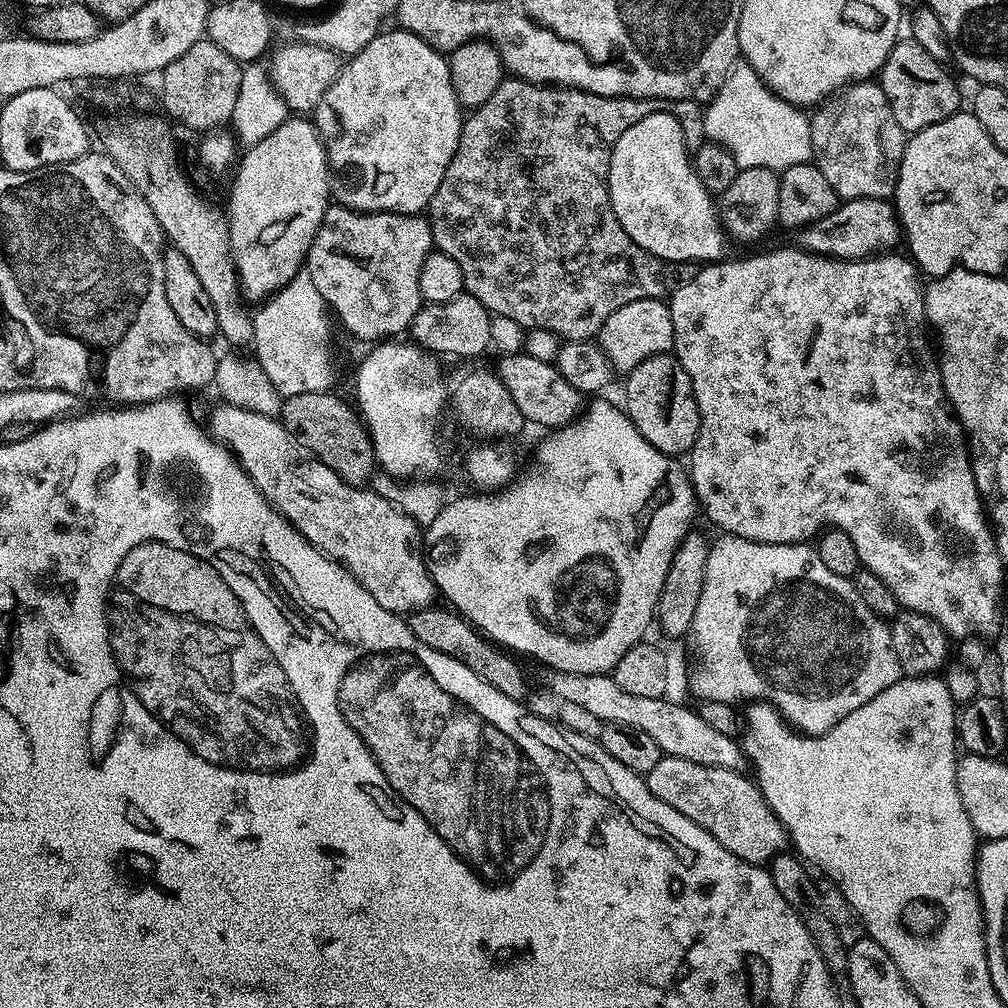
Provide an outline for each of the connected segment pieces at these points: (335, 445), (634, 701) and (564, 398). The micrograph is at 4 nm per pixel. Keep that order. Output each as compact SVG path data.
M324 391L297 394L285 399L278 419L305 453L330 466L330 470L334 470L334 474L338 474L338 478L342 478L350 486L363 488L378 468L376 456L372 453L372 440L357 413L332 395L331 391Z
M552 672L552 692L557 701L574 702L594 713L605 724L622 722L622 726L635 726L642 730L654 742L658 742L661 753L674 758L686 758L686 762L698 762L702 766L715 768L741 767L746 757L741 745L722 730L714 730L710 722L700 717L699 711L687 708L684 704L675 704L672 698L642 698L630 694L614 682L611 675L605 674L570 674L569 672Z
M527 354L501 355L498 361L500 361L500 368L498 367L500 380L506 386L506 390L510 390L518 410L522 410L529 425L541 424L542 427L548 428L547 430L559 430L572 424L581 415L582 394L574 390L574 386L570 386L566 378L562 378L555 363L538 362L538 358Z

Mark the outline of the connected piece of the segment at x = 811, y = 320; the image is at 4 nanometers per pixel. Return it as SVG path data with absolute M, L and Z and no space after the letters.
M799 246L776 248L773 252L762 252L758 256L748 256L745 260L728 260L729 258L724 258L719 262L705 263L701 267L704 269L697 276L690 277L677 292L675 289L671 293L668 309L674 322L674 355L686 370L686 374L690 374L692 393L700 411L700 429L690 453L690 459L692 459L692 468L690 467L692 491L696 494L703 515L705 512L720 527L719 531L729 536L741 536L759 544L802 544L811 541L825 526L831 526L850 534L850 538L854 542L854 550L858 550L858 558L861 565L867 571L878 574L878 578L882 578L882 582L886 582L886 586L890 586L890 590L894 594L896 601L900 603L901 609L920 612L923 616L931 618L931 620L937 620L949 637L963 638L973 635L977 630L980 630L983 624L991 622L992 615L996 612L996 596L992 593L992 588L998 587L1003 582L1006 568L1000 562L1000 555L996 549L996 537L990 527L986 509L980 499L980 492L976 489L976 476L972 472L972 461L970 459L970 449L966 443L965 430L959 420L956 419L956 413L952 405L948 403L937 353L934 351L933 345L932 348L928 345L930 325L928 315L924 309L924 288L922 283L920 284L920 280L922 281L921 273L911 259L905 258L903 255L901 255L902 257L892 255L896 254L877 254L863 260L837 260L831 256L817 256L815 252L805 252Z

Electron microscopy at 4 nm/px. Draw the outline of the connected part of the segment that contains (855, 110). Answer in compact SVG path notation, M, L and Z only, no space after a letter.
M853 82L839 94L833 94L811 113L810 138L812 155L816 167L826 174L826 182L834 186L841 201L858 198L878 198L888 200L896 191L896 179L900 173L900 163L904 157L906 133L894 119L894 110L886 102L886 94L876 82Z

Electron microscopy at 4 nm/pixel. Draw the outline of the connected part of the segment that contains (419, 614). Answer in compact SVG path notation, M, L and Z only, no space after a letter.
M448 606L436 607L419 608L407 617L406 623L408 629L414 634L414 638L418 638L418 642L430 646L430 650L438 650L442 654L470 666L470 670L474 670L474 674L478 674L478 678L490 682L490 686L494 686L494 690L499 690L501 694L506 694L506 698L523 701L524 695L528 692L528 680L524 677L523 670L512 661L515 659L505 649L481 635L459 612Z

